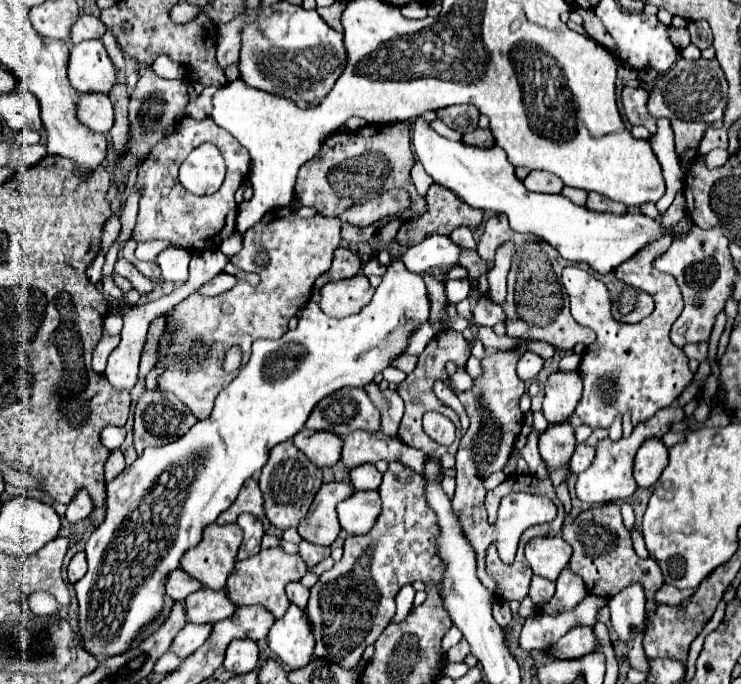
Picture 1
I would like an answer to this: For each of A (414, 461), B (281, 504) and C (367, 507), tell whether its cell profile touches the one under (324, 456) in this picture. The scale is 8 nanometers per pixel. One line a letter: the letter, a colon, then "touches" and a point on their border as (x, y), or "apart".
A: touches (341, 448)
B: touches (304, 454)
C: apart

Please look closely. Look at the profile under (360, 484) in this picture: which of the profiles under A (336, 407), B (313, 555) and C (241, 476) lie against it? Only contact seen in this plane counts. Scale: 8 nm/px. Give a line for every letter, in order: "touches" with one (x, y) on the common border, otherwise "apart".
A: apart
B: apart
C: apart

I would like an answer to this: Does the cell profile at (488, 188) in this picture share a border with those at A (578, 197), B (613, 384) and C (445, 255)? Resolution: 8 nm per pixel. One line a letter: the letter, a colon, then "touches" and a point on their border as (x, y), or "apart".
A: touches (572, 200)
B: touches (638, 251)
C: apart

